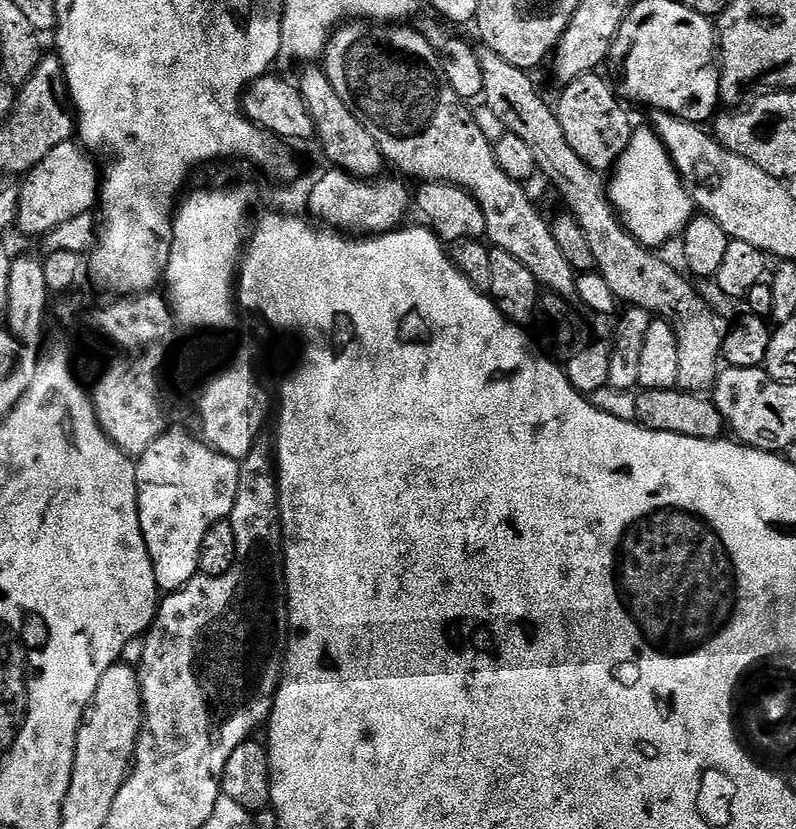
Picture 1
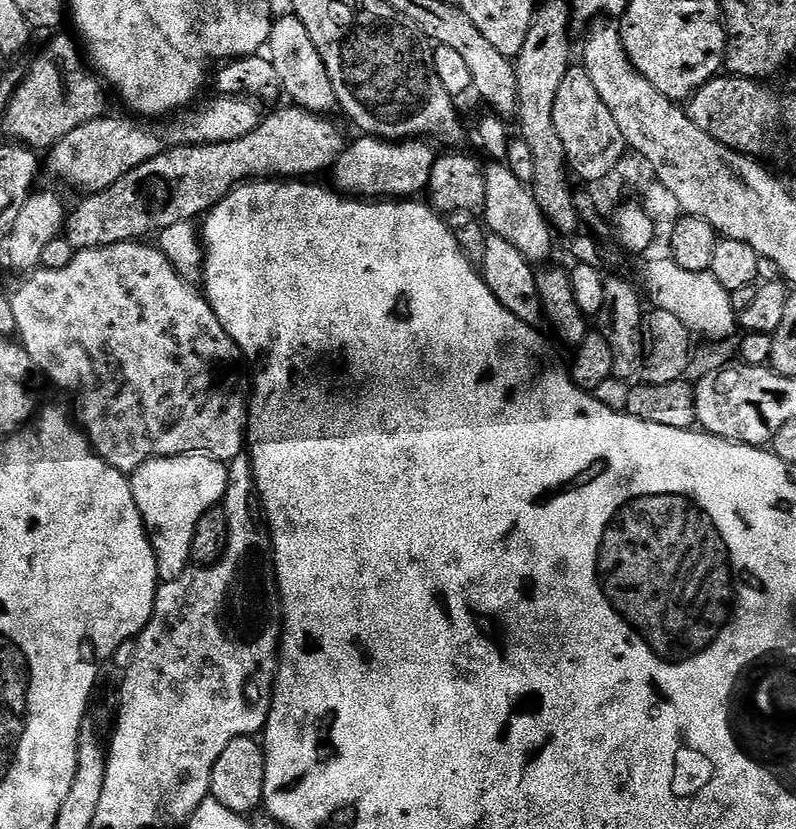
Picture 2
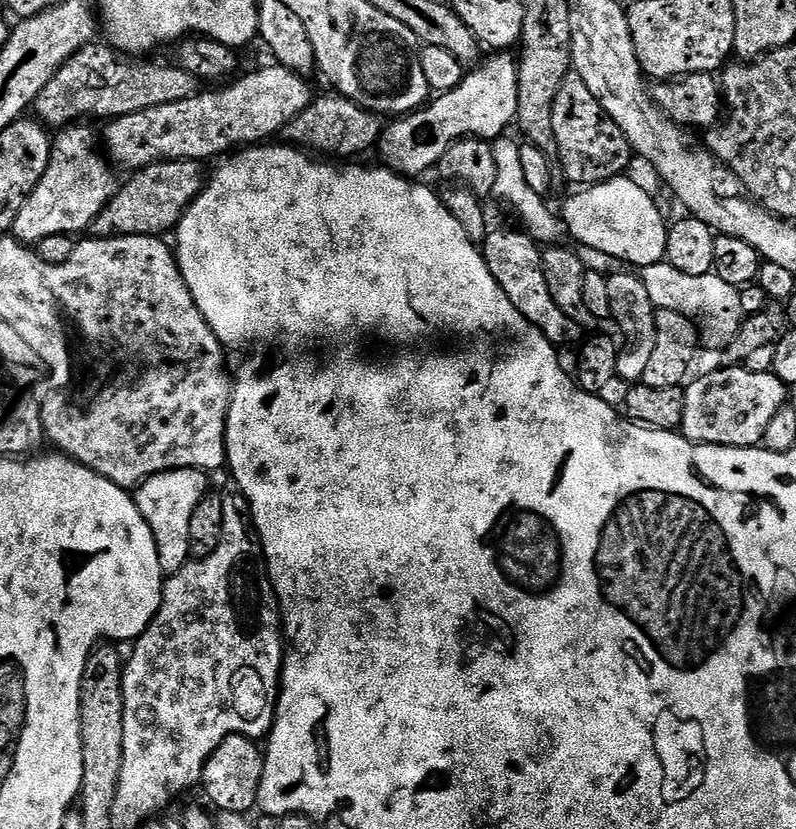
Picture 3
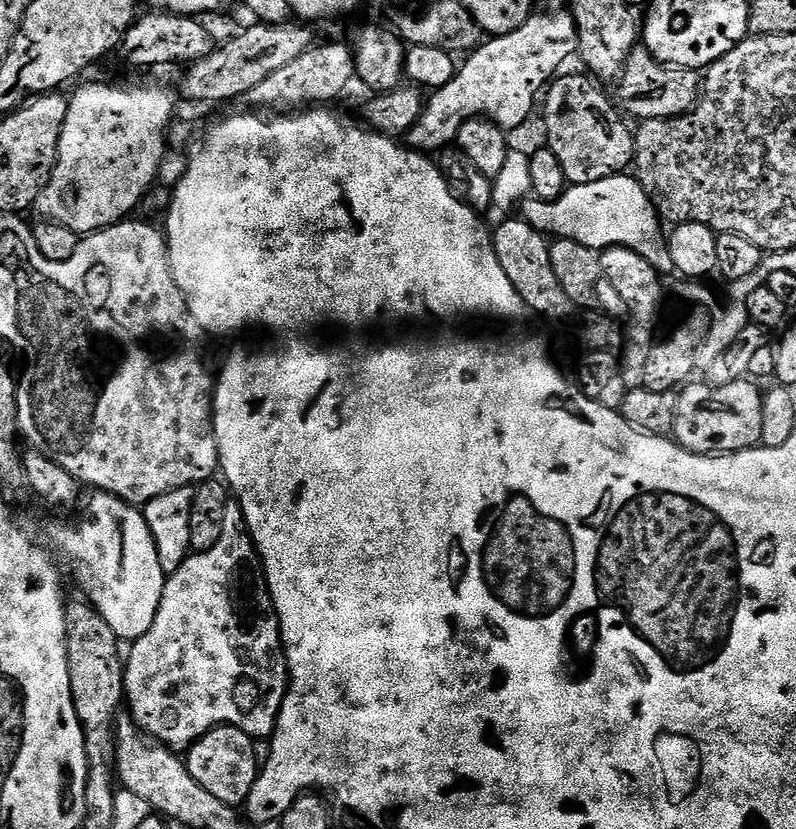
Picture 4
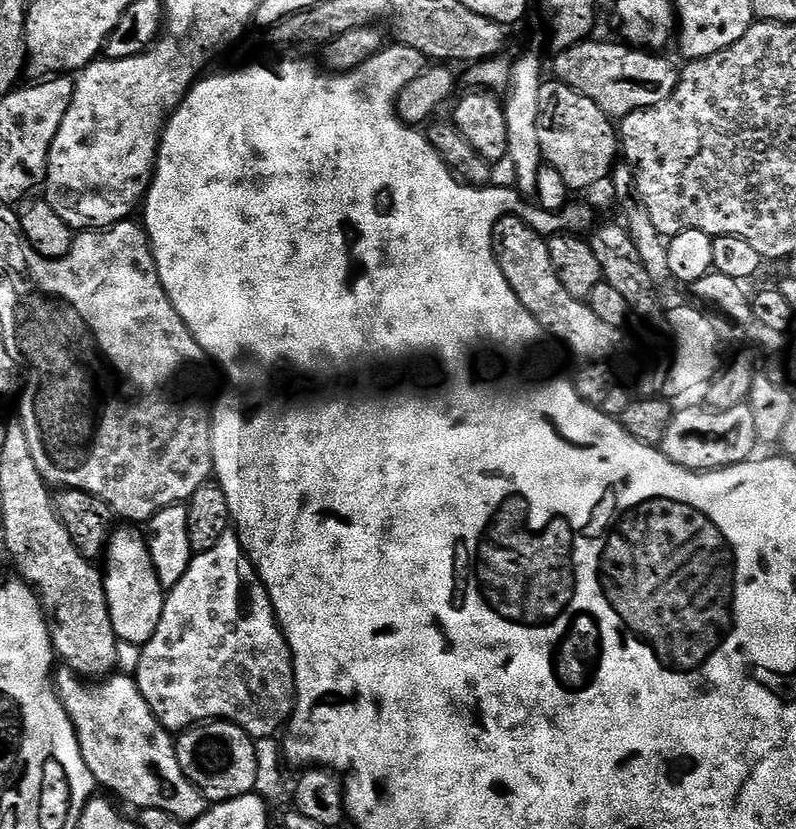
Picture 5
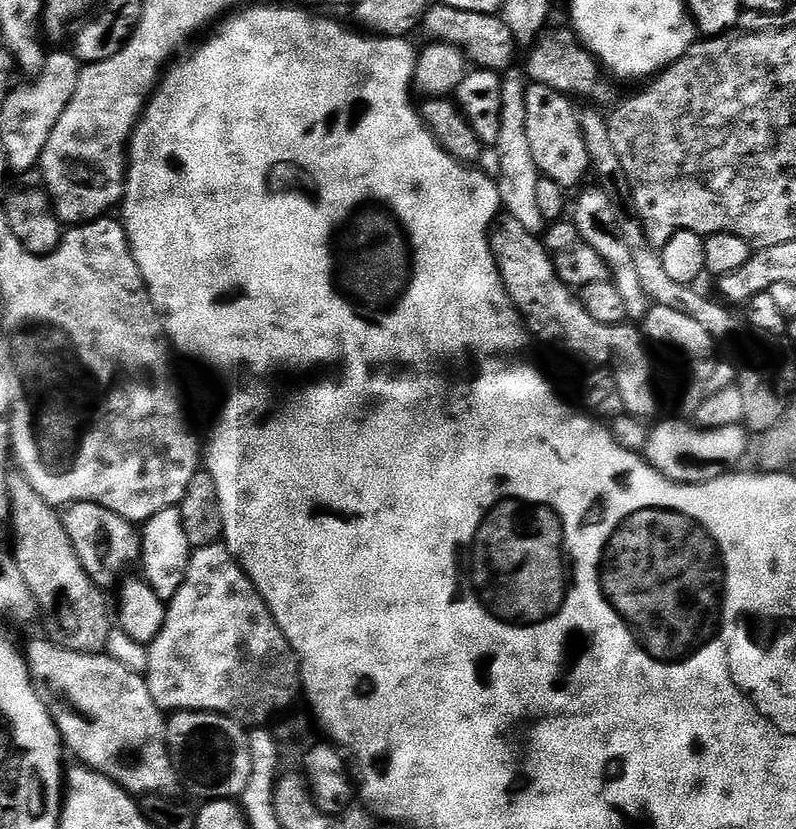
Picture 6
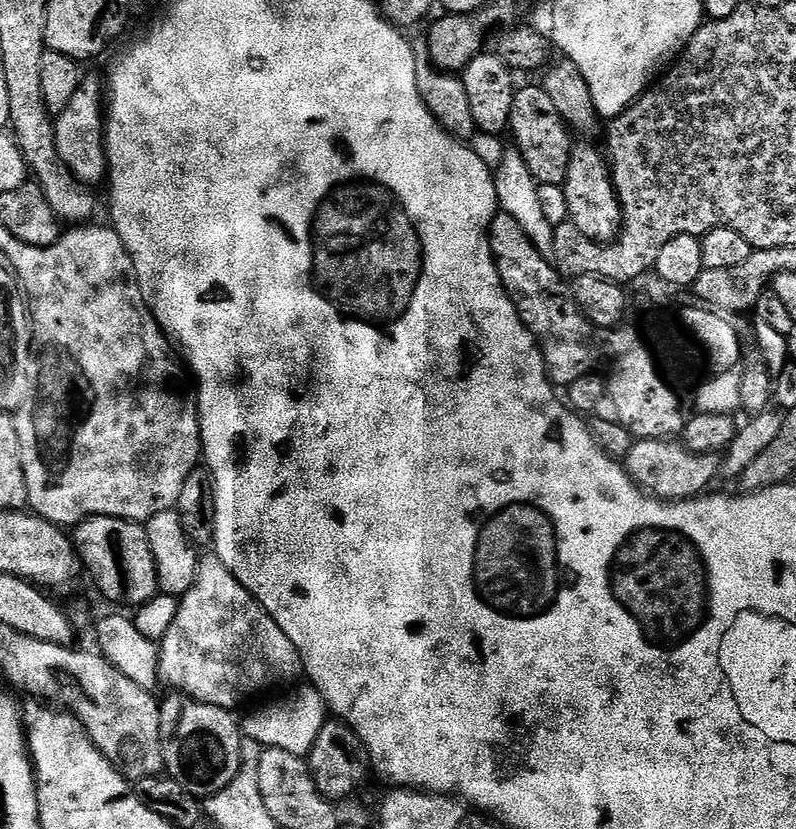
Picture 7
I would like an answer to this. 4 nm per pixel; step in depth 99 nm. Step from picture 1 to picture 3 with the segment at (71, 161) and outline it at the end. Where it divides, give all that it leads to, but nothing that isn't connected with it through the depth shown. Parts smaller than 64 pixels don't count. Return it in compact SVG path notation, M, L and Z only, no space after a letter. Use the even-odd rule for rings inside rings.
M275 62L269 68L260 68L257 72L248 72L244 77L233 79L223 86L216 86L213 92L197 91L190 98L182 98L182 102L166 102L166 106L150 106L150 110L138 114L126 114L107 121L108 129L102 136L102 148L107 159L113 165L139 170L158 164L161 160L199 160L208 162L211 156L223 157L233 150L245 146L255 146L273 139L275 132L283 133L288 124L306 110L314 99L314 91L305 77L299 76L294 70L283 68Z

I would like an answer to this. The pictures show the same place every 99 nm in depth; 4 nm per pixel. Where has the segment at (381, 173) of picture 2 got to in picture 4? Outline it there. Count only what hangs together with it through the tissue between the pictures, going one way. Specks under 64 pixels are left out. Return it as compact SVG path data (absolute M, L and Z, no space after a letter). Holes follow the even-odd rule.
M563 11L544 12L541 16L533 14L525 24L518 26L518 30L485 39L465 59L469 60L445 79L448 81L444 88L427 97L424 113L406 133L407 147L425 154L443 150L455 141L464 123L477 118L490 120L505 130L522 127L532 107L535 104L537 107L538 97L546 85L563 69L560 67L564 60L579 53L580 35L576 32L576 20L571 11Z

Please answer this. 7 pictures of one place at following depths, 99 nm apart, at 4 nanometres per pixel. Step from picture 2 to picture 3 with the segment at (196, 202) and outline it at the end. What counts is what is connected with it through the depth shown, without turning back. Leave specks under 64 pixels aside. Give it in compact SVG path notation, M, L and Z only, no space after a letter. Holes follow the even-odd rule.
M328 90L325 96L317 95L312 104L288 124L286 136L292 139L289 141L293 145L328 158L356 158L359 152L379 145L380 134L385 127L385 121L376 113L358 106L335 90ZM161 160L158 164L151 164L145 168L133 171L128 181L123 181L122 187L116 196L98 214L98 218L91 226L93 237L107 238L110 236L158 236L163 237L164 232L171 233L184 217L184 211L200 197L200 191L206 187L205 165L199 160Z

